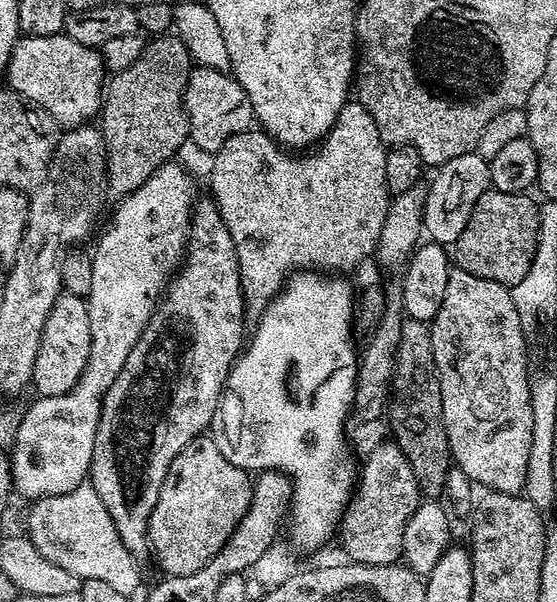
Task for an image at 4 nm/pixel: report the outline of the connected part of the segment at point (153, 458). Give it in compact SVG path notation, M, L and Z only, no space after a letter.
M201 198L192 208L184 262L157 302L124 374L114 377L114 385L110 385L100 405L90 482L98 497L102 497L102 505L106 505L106 513L110 513L122 543L134 556L149 554L148 518L154 513L154 505L158 505L158 493L162 493L162 481L166 481L174 457L212 426L220 394L246 343L244 319L244 294L230 229L226 229L211 198Z

